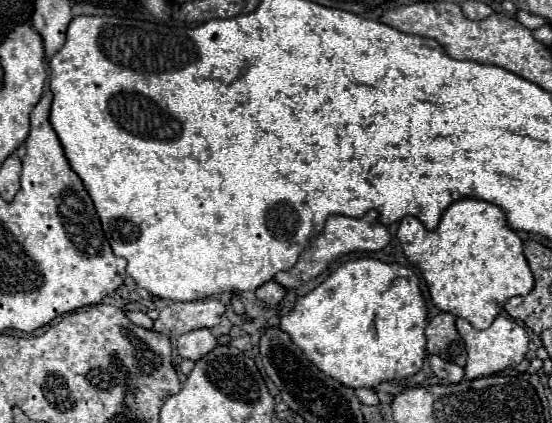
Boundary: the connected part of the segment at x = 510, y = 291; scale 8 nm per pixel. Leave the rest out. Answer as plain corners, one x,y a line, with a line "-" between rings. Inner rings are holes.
480,199
452,203
436,231
428,231
418,217
404,217
398,227
406,259
428,279
432,303
454,317
470,321
476,329
488,329
514,295
528,295
534,287
532,271
522,253
520,237
508,227
500,207

